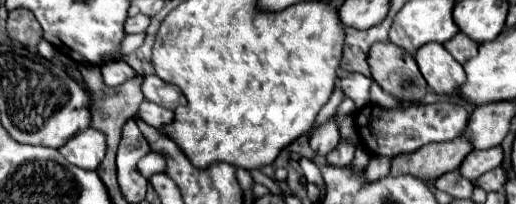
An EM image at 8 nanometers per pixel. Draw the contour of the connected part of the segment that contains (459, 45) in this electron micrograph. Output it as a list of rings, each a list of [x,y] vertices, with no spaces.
[[[457,32],[457,36],[453,36],[451,40],[447,40],[443,46],[461,64],[465,64],[469,58],[477,56],[477,48],[479,48],[479,44],[475,40],[471,40],[469,36],[465,36],[463,32]]]

